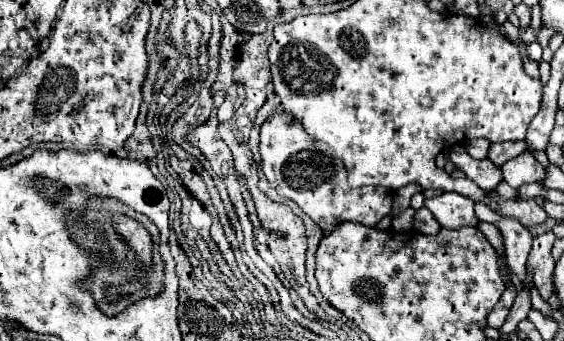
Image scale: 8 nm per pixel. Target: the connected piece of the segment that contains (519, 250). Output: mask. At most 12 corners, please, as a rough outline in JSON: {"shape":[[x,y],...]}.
{"shape":[[485,203],[474,211],[479,221],[499,227],[509,267],[526,283],[525,263],[533,235],[519,219],[503,217]]}

